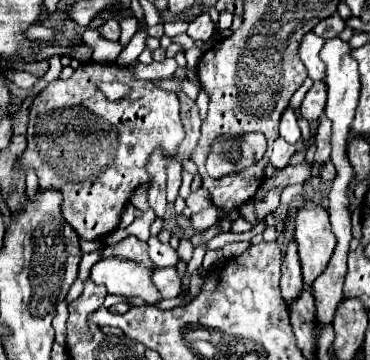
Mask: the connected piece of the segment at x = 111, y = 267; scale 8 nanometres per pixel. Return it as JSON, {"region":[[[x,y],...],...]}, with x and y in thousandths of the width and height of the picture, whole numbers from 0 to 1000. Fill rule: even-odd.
{"region":[[[281,717],[249,739],[243,772],[259,789],[281,789],[292,817],[373,822],[395,844],[427,844],[438,833],[411,789],[411,744],[362,733],[330,717]]]}

